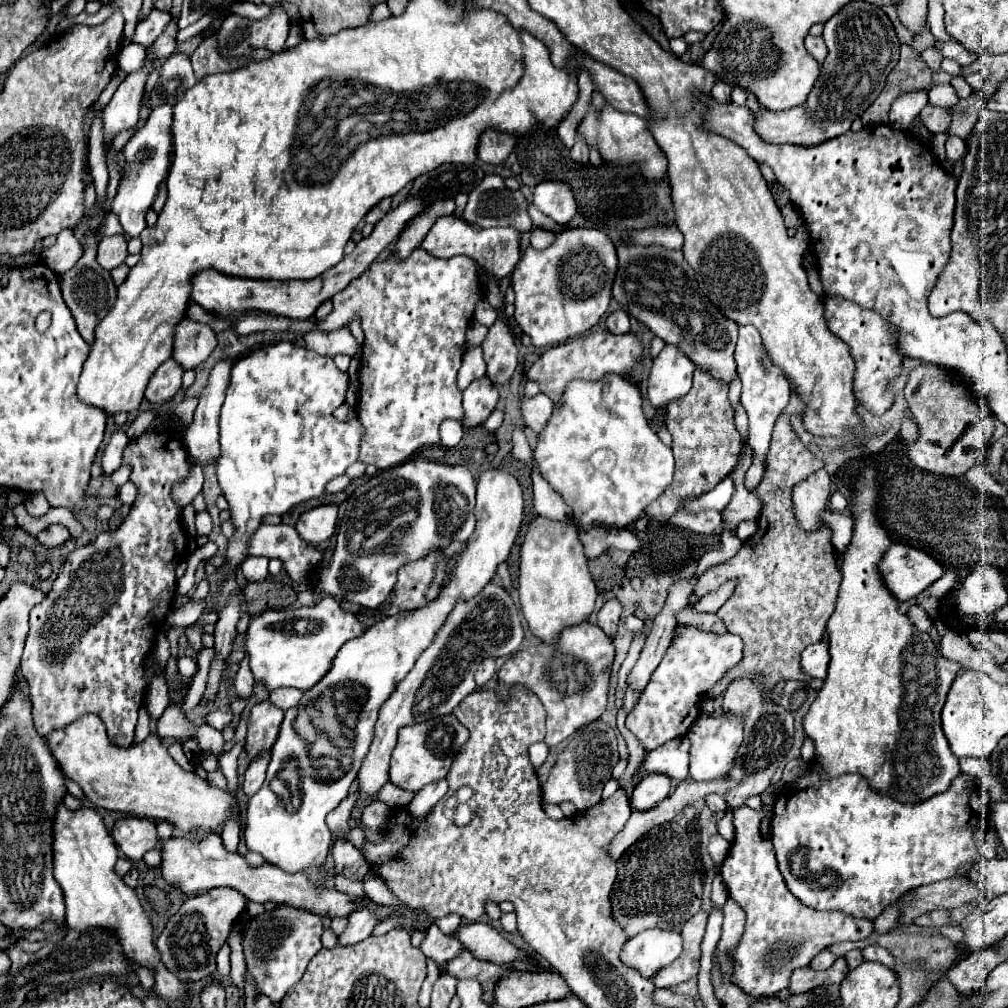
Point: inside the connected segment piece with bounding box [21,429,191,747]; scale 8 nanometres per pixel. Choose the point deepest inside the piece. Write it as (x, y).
(90, 637)

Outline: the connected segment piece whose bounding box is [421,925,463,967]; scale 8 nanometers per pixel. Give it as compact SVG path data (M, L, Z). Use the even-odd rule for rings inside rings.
M429 927L425 941L421 943L421 951L431 957L435 963L439 963L441 967L447 965L453 957L459 955L459 951L463 949L463 945L459 943L459 939L455 939L455 935L445 935L439 931L439 927Z

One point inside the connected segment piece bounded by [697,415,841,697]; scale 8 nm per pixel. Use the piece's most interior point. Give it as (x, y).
(787, 579)

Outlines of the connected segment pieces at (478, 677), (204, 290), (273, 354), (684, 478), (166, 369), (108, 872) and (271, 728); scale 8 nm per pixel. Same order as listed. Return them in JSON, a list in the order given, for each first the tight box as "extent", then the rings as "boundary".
[{"extent":[475,657,497,687],"boundary":[[[491,657],[483,659],[483,663],[479,663],[479,669],[477,669],[477,673],[475,673],[475,681],[477,681],[477,685],[479,685],[479,687],[487,685],[487,683],[491,681],[491,677],[495,675],[495,671],[497,671],[497,667],[495,667],[495,659],[491,659]]]},{"extent":[191,199,425,319],"boundary":[[[405,199],[397,209],[389,211],[387,217],[383,217],[373,233],[369,237],[363,237],[355,251],[351,255],[345,255],[335,267],[327,269],[325,273],[321,273],[315,279],[293,279],[293,281],[275,281],[275,279],[241,279],[241,277],[231,277],[231,275],[223,275],[215,269],[205,269],[201,273],[195,273],[191,277],[191,299],[195,303],[199,303],[203,309],[213,309],[219,311],[225,317],[235,319],[237,315],[241,315],[247,309],[261,309],[261,311],[269,311],[273,315],[285,315],[285,317],[293,317],[293,319],[305,319],[311,317],[315,313],[315,309],[323,303],[333,299],[335,293],[343,291],[351,279],[359,277],[377,257],[379,253],[393,241],[399,237],[399,233],[405,229],[405,225],[419,215],[425,209],[423,201],[419,199]]]},{"extent":[217,341,363,567],"boundary":[[[289,341],[257,349],[233,365],[231,383],[227,387],[219,417],[221,455],[217,459],[217,479],[225,499],[229,501],[231,521],[237,527],[237,533],[229,541],[227,551],[227,563],[231,567],[237,567],[247,559],[245,543],[255,527],[259,527],[263,515],[283,515],[293,505],[321,497],[325,493],[325,485],[331,479],[343,475],[347,467],[359,459],[359,439],[363,435],[363,425],[359,419],[341,423],[333,417],[333,411],[345,403],[347,385],[347,373],[337,369],[331,357],[323,357]]]},{"extent":[645,371,741,523],"boundary":[[[695,371],[693,387],[683,399],[667,405],[667,429],[673,437],[671,449],[675,455],[675,477],[673,483],[645,509],[651,519],[663,523],[677,511],[681,499],[707,493],[725,479],[735,469],[741,451],[741,437],[733,423],[727,385],[721,387],[719,381],[707,379],[703,371]]]},{"extent":[145,359,183,403],"boundary":[[[167,359],[151,377],[145,389],[145,397],[151,403],[163,403],[171,399],[181,387],[181,375],[183,375],[183,367],[179,367],[173,359]]]},{"extent":[53,801,187,1001],"boundary":[[[61,801],[57,803],[55,823],[53,823],[53,875],[59,883],[67,907],[67,925],[71,929],[83,931],[87,927],[109,927],[117,929],[119,941],[123,943],[125,955],[145,967],[155,967],[155,987],[153,991],[169,1001],[175,1001],[187,991],[187,983],[181,983],[171,975],[161,963],[157,947],[151,939],[151,923],[143,915],[143,907],[137,899],[137,893],[123,883],[115,873],[115,863],[119,851],[105,829],[101,815],[91,807],[79,807],[75,811],[67,809]]]},{"extent":[245,701,283,759],"boundary":[[[263,701],[251,707],[249,731],[247,731],[247,743],[245,743],[245,751],[249,759],[253,759],[259,751],[269,749],[275,743],[281,721],[283,721],[283,711],[269,701]]]}]

